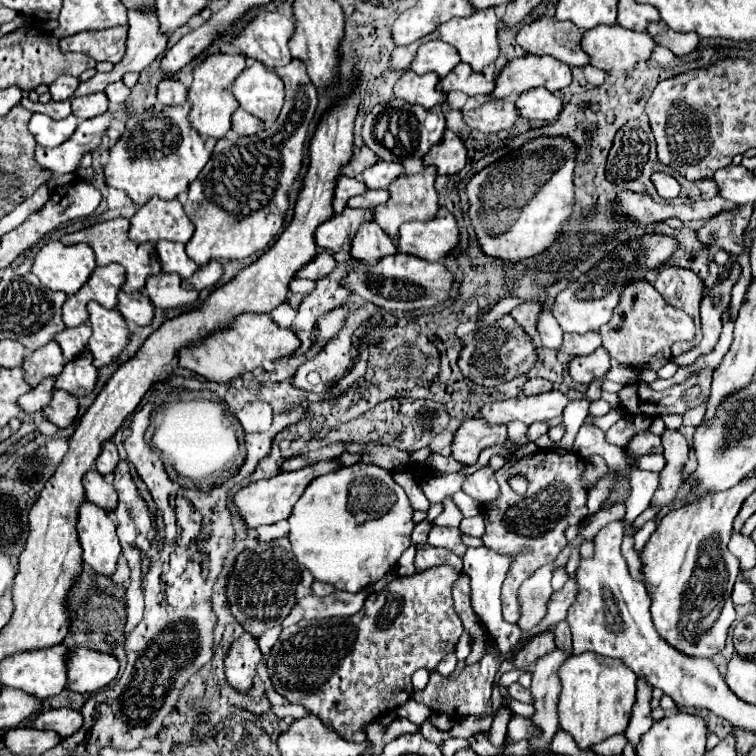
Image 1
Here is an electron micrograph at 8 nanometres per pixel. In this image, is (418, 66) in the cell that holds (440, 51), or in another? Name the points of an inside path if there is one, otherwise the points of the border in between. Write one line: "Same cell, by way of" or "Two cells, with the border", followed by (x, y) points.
Same cell, by way of (432, 65)

